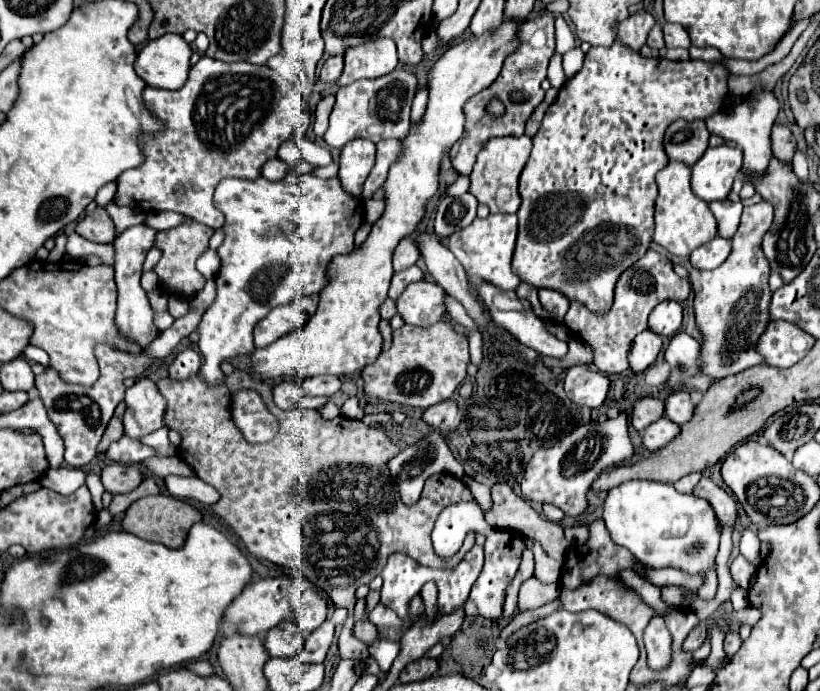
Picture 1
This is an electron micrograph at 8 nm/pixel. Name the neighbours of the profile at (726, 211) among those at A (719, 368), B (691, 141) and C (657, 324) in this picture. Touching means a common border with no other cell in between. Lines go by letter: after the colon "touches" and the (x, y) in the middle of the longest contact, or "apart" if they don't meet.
A: touches (739, 223)
B: apart
C: apart

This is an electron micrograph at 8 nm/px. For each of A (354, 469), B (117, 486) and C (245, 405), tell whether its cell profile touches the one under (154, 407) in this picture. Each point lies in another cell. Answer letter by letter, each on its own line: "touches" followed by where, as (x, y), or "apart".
A: touches (165, 401)
B: apart
C: apart

